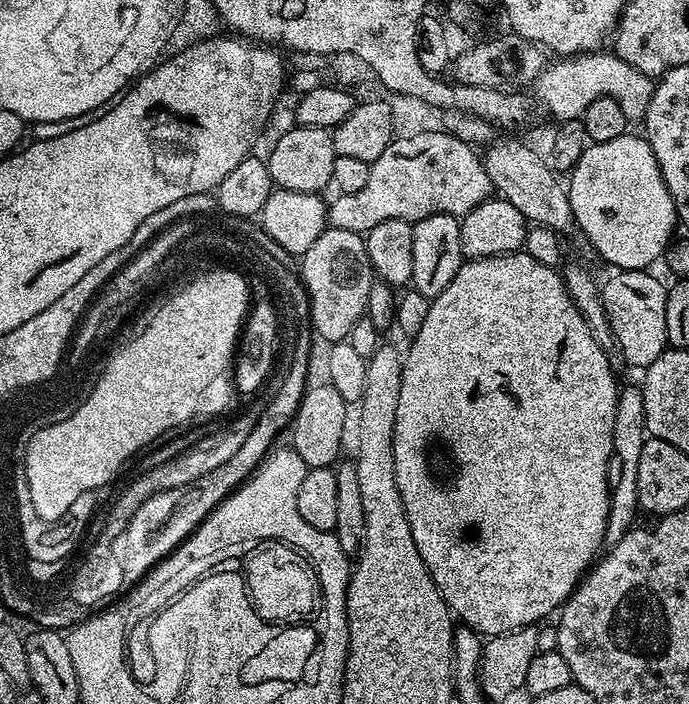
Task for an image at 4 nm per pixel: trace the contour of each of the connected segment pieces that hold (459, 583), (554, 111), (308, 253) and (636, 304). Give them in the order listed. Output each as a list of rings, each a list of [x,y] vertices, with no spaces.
[[[521,250],[510,252],[506,256],[487,256],[485,260],[468,260],[461,263],[458,274],[442,290],[442,294],[431,297],[426,322],[422,322],[422,330],[411,337],[412,344],[403,353],[402,359],[404,369],[402,370],[402,390],[398,390],[398,414],[394,418],[394,442],[392,443],[392,453],[394,454],[394,478],[398,482],[398,494],[402,498],[402,506],[406,514],[406,522],[410,522],[410,534],[414,534],[414,546],[418,546],[418,554],[422,554],[422,562],[426,562],[429,574],[434,578],[442,598],[448,603],[457,617],[460,616],[467,627],[475,632],[483,634],[485,637],[500,636],[503,632],[513,632],[519,628],[530,628],[539,625],[544,619],[557,611],[564,601],[571,596],[576,585],[584,579],[589,568],[592,567],[601,551],[600,544],[605,543],[605,532],[608,520],[608,484],[607,484],[607,464],[612,457],[612,439],[614,438],[614,418],[616,410],[616,400],[618,385],[616,386],[616,376],[612,373],[612,364],[608,361],[609,353],[598,342],[594,342],[594,334],[590,334],[590,326],[582,318],[582,314],[574,306],[570,294],[564,285],[563,275],[555,268],[542,266],[542,262],[534,262],[527,252]]]
[[[597,50],[583,57],[584,72],[551,72],[545,70],[534,81],[536,88],[535,99],[552,116],[557,116],[557,121],[579,120],[585,110],[603,96],[614,98],[618,106],[622,106],[622,114],[626,114],[629,122],[643,121],[646,106],[650,106],[650,98],[654,87],[653,77],[634,70],[626,62],[622,62],[615,54],[608,50]]]
[[[325,227],[324,233],[314,242],[314,246],[304,252],[298,268],[302,273],[302,284],[310,305],[310,324],[312,322],[315,335],[320,335],[322,339],[328,340],[327,342],[347,341],[350,330],[354,330],[354,322],[365,319],[370,290],[374,283],[372,263],[364,245],[364,236],[350,230]]]
[[[629,268],[627,270],[616,270],[608,281],[600,284],[600,297],[606,318],[610,322],[610,330],[614,341],[615,351],[620,351],[620,356],[632,368],[643,370],[648,368],[658,358],[664,349],[669,347],[666,338],[666,294],[668,288],[653,273],[648,270]]]

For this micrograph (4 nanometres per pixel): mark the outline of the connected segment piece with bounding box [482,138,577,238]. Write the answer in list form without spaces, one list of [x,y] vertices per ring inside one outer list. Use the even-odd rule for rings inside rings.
[[[496,138],[483,149],[482,159],[486,174],[490,174],[495,195],[510,202],[510,206],[514,206],[514,210],[518,210],[525,220],[554,230],[564,238],[577,231],[567,187],[561,177],[550,170],[547,159],[541,153],[539,156],[530,145],[520,140]]]

